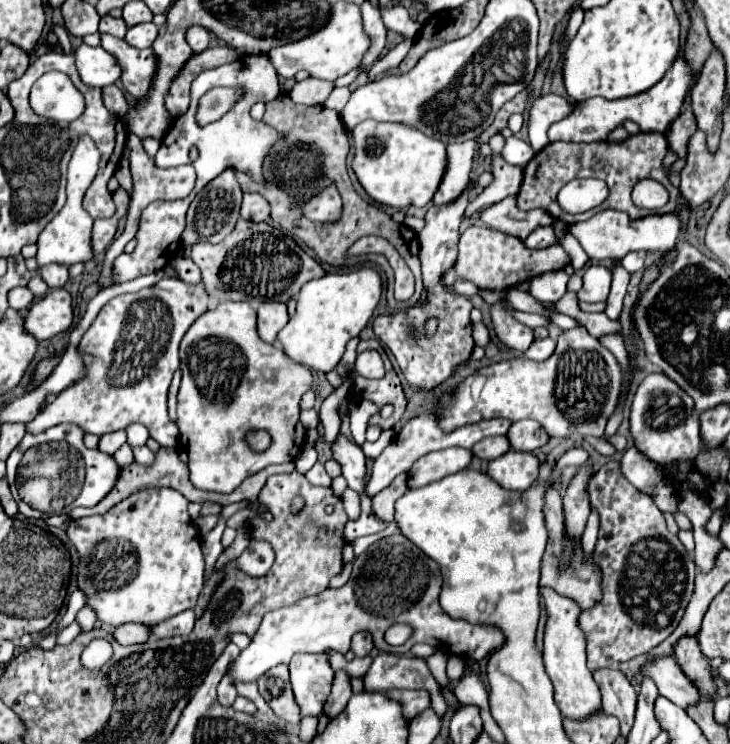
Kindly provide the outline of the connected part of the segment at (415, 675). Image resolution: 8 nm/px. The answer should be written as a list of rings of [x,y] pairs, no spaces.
[[[380,653],[366,677],[366,691],[390,691],[390,689],[424,689],[430,693],[432,709],[436,709],[442,717],[446,713],[446,701],[442,695],[442,687],[432,677],[424,659],[412,655],[390,655]]]

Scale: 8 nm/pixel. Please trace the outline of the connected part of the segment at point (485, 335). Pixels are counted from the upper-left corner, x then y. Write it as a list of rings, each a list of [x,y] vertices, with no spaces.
[[[474,323],[474,341],[480,347],[486,347],[490,343],[490,331],[484,323]]]

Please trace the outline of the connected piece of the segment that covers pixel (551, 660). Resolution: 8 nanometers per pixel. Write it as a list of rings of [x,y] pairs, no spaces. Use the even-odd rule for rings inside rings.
[[[540,587],[540,595],[546,603],[546,625],[544,625],[544,665],[554,685],[554,701],[564,717],[582,719],[602,707],[598,685],[592,679],[592,671],[586,667],[586,637],[578,625],[582,613],[580,605],[568,597],[558,595],[554,589]]]

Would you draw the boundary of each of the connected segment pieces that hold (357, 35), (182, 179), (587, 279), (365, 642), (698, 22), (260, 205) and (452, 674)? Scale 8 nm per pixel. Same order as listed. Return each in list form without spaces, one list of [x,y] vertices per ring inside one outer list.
[[[340,1],[340,3],[330,5],[330,15],[328,15],[328,21],[322,25],[322,29],[306,35],[300,41],[290,41],[286,45],[274,47],[268,53],[268,57],[270,57],[272,65],[276,67],[278,75],[284,79],[294,79],[294,75],[300,69],[304,69],[316,79],[334,81],[354,69],[360,69],[362,59],[364,59],[366,51],[370,49],[370,45],[372,45],[372,39],[364,31],[360,7]]]
[[[134,135],[128,137],[128,145],[132,149],[130,153],[130,171],[132,171],[132,179],[134,179],[134,191],[132,191],[132,199],[130,199],[130,209],[128,209],[128,219],[126,219],[126,229],[122,231],[120,237],[116,237],[112,241],[112,245],[108,247],[106,255],[104,255],[104,267],[100,271],[100,277],[98,277],[98,287],[100,289],[106,289],[106,287],[114,287],[116,283],[112,283],[112,275],[114,275],[114,259],[124,251],[126,243],[132,239],[136,227],[138,227],[138,217],[140,217],[140,209],[146,207],[150,201],[156,201],[156,199],[182,199],[186,197],[192,187],[194,187],[194,179],[196,179],[196,173],[194,173],[194,167],[190,165],[184,165],[184,167],[176,167],[176,169],[158,169],[154,167],[154,159],[150,159],[148,154],[142,147],[142,141]]]
[[[590,265],[584,273],[584,285],[578,291],[578,299],[582,301],[606,301],[610,293],[610,281],[612,273],[604,265]]]
[[[360,631],[360,633],[356,633],[354,637],[352,637],[352,651],[354,651],[354,655],[356,657],[364,657],[364,655],[368,655],[370,651],[372,651],[372,637],[370,637],[370,633],[366,633],[366,631]]]
[[[690,1],[686,3],[686,9],[692,19],[692,25],[688,31],[688,35],[692,35],[692,37],[688,37],[690,43],[686,43],[686,57],[690,61],[690,67],[699,72],[711,50],[714,49],[714,45],[708,37],[708,30],[702,17],[698,15],[698,11],[694,9],[694,5]]]
[[[244,193],[242,201],[242,211],[240,215],[250,221],[268,221],[270,217],[270,203],[260,195],[260,193]]]
[[[450,655],[448,663],[446,663],[446,675],[450,679],[458,679],[462,673],[464,673],[464,661],[456,655]]]

